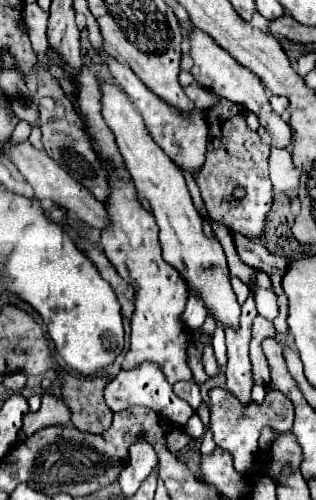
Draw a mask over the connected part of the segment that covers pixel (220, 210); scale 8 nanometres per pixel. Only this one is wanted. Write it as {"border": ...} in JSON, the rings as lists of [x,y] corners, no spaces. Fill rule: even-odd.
{"border":[[[218,97],[218,105],[206,109],[206,123],[208,123],[206,161],[194,175],[208,217],[212,221],[222,223],[248,239],[262,239],[268,213],[272,209],[272,183],[268,179],[270,143],[262,143],[260,135],[248,129],[246,125],[248,113],[250,111],[246,107],[222,97]],[[236,187],[242,187],[246,191],[244,199],[234,199]]]}

